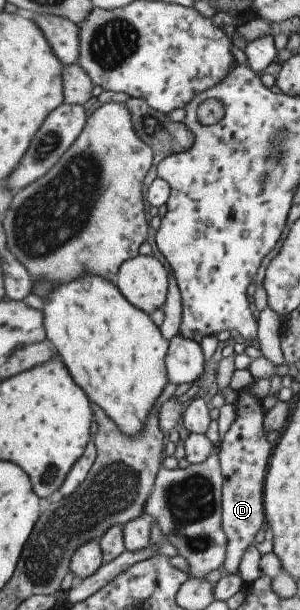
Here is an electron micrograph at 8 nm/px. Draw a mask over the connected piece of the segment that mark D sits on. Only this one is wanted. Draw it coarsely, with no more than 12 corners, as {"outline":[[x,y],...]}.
{"outline":[[240,389],[215,453],[224,570],[265,528],[270,448],[260,401]]}

